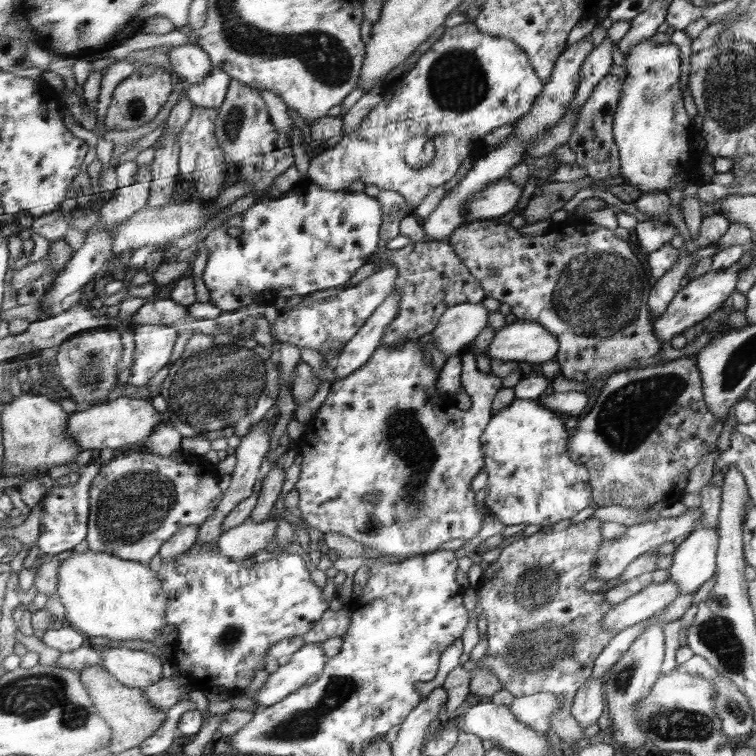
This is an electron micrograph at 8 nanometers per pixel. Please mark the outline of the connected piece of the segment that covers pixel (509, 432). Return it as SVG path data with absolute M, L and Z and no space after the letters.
M514 399L512 404L493 413L480 437L485 454L485 468L488 473L488 497L485 506L496 515L504 526L512 525L554 525L566 518L571 519L586 506L590 507L592 493L591 473L586 466L577 463L568 450L568 432L562 416L542 406L538 400Z

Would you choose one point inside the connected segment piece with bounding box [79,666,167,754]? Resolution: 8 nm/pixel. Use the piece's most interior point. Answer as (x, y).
(133, 718)

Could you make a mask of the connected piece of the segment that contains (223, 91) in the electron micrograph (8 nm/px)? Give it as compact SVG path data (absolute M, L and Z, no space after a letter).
M218 67L210 68L210 75L204 81L194 83L185 88L186 96L194 107L219 109L226 101L228 86L232 78L226 71Z

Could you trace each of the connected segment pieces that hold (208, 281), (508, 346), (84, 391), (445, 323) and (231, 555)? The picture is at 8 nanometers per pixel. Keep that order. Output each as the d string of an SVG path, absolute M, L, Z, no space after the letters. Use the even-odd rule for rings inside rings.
M305 181L281 197L260 198L247 210L230 216L220 227L214 228L202 243L208 251L202 277L210 293L209 302L221 313L229 313L251 304L273 305L280 296L306 297L316 290L345 285L378 250L382 222L383 211L379 199L364 192L331 191ZM230 226L238 226L242 230L241 235L235 238L228 235L226 230Z
M517 320L495 331L486 354L490 359L540 365L552 360L558 349L557 338L541 324Z
M102 327L79 332L58 347L54 357L55 383L79 407L105 403L108 390L118 384L116 368L120 364L120 356L122 344L120 332L116 332L116 328Z
M460 304L448 309L432 332L434 347L446 355L460 354L463 346L470 344L488 323L490 311L478 304Z
M249 518L240 526L228 529L215 542L220 551L232 561L250 559L274 542L277 522L274 518L258 524Z

